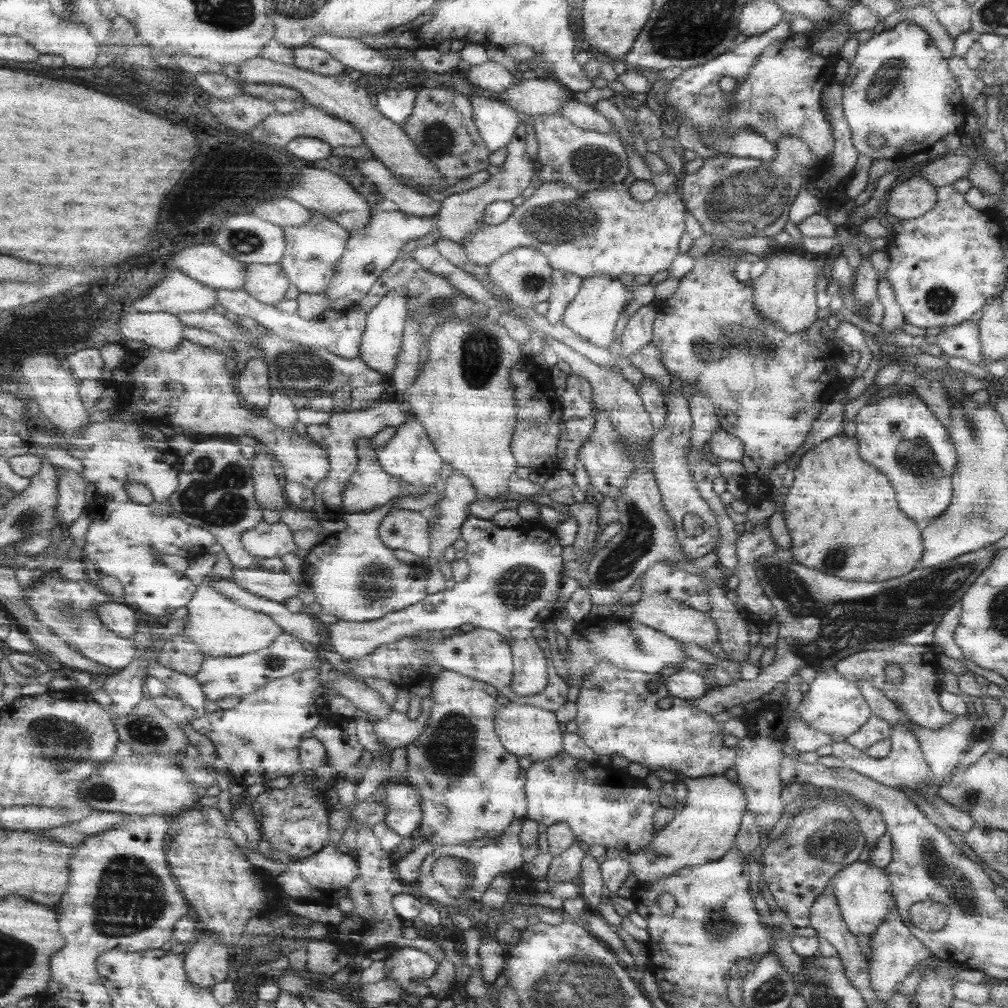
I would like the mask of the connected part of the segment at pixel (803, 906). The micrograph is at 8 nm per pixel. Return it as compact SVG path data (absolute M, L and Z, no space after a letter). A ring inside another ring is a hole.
M830 799L811 801L802 808L800 813L788 824L787 829L778 839L775 839L764 850L761 864L761 879L768 885L768 890L776 902L791 920L794 927L809 926L809 918L813 902L826 888L834 875L854 862L859 861L860 854L864 852L865 836L858 829L857 820L846 806Z

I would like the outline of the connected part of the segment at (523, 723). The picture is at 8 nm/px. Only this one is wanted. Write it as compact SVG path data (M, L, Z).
M510 702L496 710L495 729L503 746L518 758L529 757L533 762L554 758L564 751L560 722L550 710L537 706Z

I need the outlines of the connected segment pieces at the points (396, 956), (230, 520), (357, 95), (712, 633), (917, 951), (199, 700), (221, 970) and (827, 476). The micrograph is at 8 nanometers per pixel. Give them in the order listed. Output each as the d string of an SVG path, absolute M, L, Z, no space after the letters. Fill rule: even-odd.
M396 948L384 961L389 978L398 981L411 996L433 996L430 982L440 962L431 954L417 948Z
M220 437L216 440L197 442L191 452L183 457L181 483L178 490L171 496L175 514L190 524L206 526L208 530L211 530L238 570L255 566L256 558L245 547L243 534L264 520L264 509L257 499L253 461L242 454L241 445L233 439Z
M264 56L255 58L255 60L247 60L243 64L233 64L232 66L224 64L224 66L224 73L236 82L279 84L280 86L294 88L302 92L306 99L306 104L314 106L328 113L328 115L350 122L364 134L366 145L373 150L374 157L384 162L394 175L397 174L404 177L408 182L420 184L426 190L444 192L444 190L450 188L451 184L446 182L446 178L442 176L438 166L430 158L424 156L425 154L420 150L418 144L410 138L410 134L404 130L404 127L396 124L394 120L387 118L380 112L378 102L376 102L376 107L374 107L374 98L370 96L370 92L360 82L354 80L352 76L345 73L338 76L324 76L294 65L279 63Z
M664 595L642 597L632 608L634 609L632 610L632 619L635 622L654 628L678 643L696 644L703 649L708 649L716 642L715 636L718 636L718 630L708 613L693 610L669 597L664 597Z
M891 908L871 938L871 955L868 958L869 978L877 999L885 1004L892 994L897 993L897 984L906 978L917 963L930 956L931 950L912 934L912 929L904 924L898 909Z
M154 658L150 660L150 666L147 666L147 671L150 677L163 680L170 691L177 692L177 696L193 708L198 718L207 716L209 700L204 688L202 688L195 676L164 666L159 661L154 662Z
M201 928L199 938L186 948L187 971L192 983L210 988L228 981L230 976L230 946L214 934Z
M845 433L826 439L802 455L784 498L783 514L789 530L793 560L812 570L848 581L883 582L899 578L921 562L923 537L918 525L900 512L894 490L878 470L862 462L858 441Z

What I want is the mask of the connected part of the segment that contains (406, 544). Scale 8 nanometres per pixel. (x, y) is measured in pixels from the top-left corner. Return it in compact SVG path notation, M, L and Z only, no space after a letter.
M390 511L382 523L381 537L394 550L409 550L423 560L431 557L431 520L420 511Z

